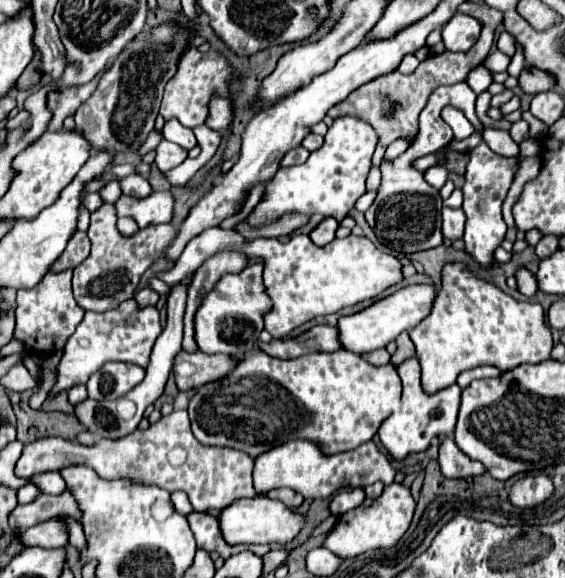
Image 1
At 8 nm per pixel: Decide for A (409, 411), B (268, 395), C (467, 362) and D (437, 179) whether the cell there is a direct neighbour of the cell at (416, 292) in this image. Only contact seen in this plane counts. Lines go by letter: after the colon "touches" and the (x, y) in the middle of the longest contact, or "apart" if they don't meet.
A: apart
B: touches (351, 352)
C: touches (427, 315)
D: apart

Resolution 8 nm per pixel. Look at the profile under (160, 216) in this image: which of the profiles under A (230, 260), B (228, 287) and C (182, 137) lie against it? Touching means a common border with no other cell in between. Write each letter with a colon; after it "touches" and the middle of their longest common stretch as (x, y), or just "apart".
A: apart
B: apart
C: apart

